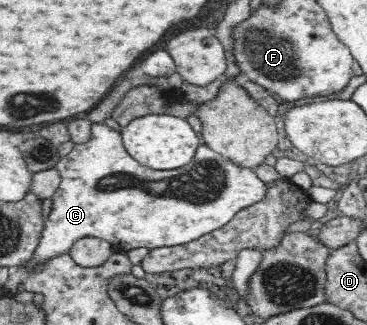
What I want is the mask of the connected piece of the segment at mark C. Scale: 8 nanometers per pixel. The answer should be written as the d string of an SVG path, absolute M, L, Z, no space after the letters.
M92 124L90 136L89 141L75 144L70 153L61 156L54 165L61 179L59 189L51 196L51 213L44 221L33 255L19 268L36 272L54 257L69 254L72 245L82 237L96 237L108 241L116 251L127 252L140 247L152 250L183 245L228 224L240 209L263 201L268 192L267 183L261 181L252 169L233 164L207 144L199 145L191 163L179 169L154 170L131 157L120 132L106 124Z

